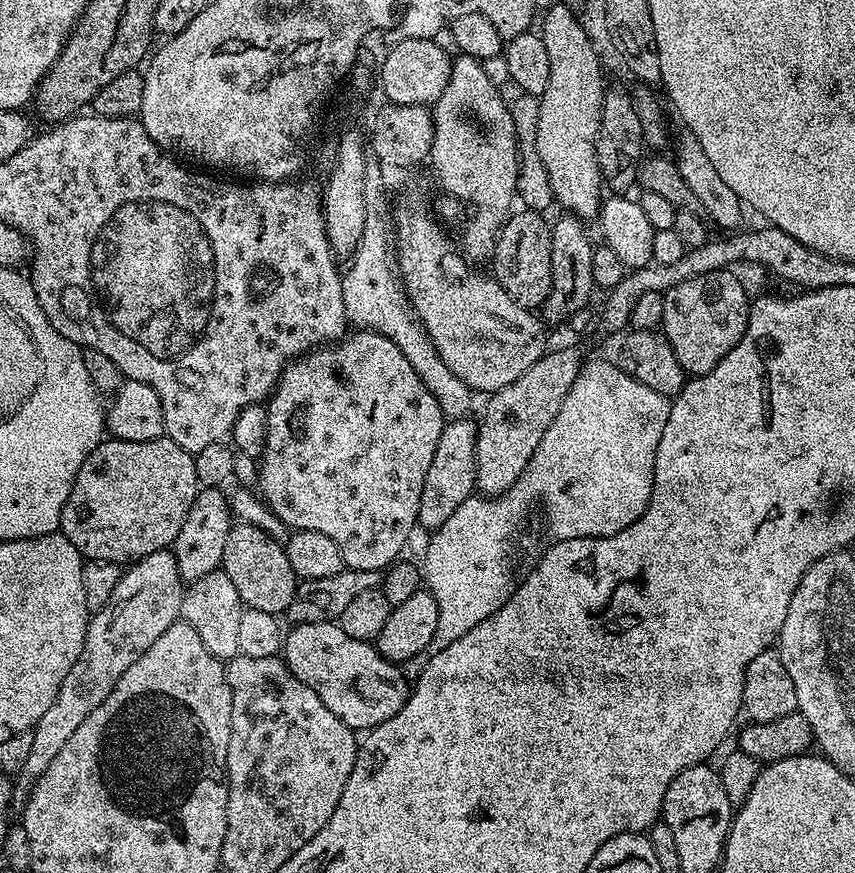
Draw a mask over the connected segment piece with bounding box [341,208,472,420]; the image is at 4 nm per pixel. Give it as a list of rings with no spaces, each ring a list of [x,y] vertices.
[[[380,208],[366,216],[366,227],[362,230],[360,245],[351,257],[348,272],[341,275],[343,305],[346,306],[349,323],[363,331],[376,332],[390,338],[414,372],[418,374],[442,408],[445,419],[463,419],[469,412],[472,391],[444,362],[426,335],[420,321],[408,301],[403,276],[396,262],[396,226],[394,216],[380,216]]]

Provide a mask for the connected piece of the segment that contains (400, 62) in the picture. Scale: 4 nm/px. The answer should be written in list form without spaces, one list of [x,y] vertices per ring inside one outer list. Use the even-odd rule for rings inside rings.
[[[410,38],[408,41],[398,42],[389,47],[386,54],[378,64],[378,88],[384,91],[383,99],[389,104],[401,104],[402,106],[418,106],[419,104],[431,106],[438,98],[442,98],[442,90],[446,90],[446,82],[450,82],[453,57],[448,56],[446,49],[435,39],[423,40],[422,38]]]

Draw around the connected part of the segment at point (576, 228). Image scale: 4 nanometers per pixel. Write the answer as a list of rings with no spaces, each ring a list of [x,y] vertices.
[[[560,214],[555,221],[551,221],[550,227],[550,270],[552,281],[550,282],[550,294],[542,305],[542,316],[549,325],[563,325],[578,310],[589,307],[594,285],[590,274],[590,258],[594,240],[588,237],[585,221],[579,216]]]

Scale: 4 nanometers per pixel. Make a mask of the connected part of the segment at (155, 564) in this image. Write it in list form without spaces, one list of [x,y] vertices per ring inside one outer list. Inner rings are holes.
[[[171,550],[146,554],[146,558],[127,565],[121,571],[118,586],[114,586],[114,594],[110,594],[106,606],[102,606],[100,612],[91,613],[84,649],[82,654],[78,654],[78,662],[70,666],[70,674],[66,674],[50,710],[46,710],[46,714],[38,718],[33,731],[30,754],[12,784],[10,808],[13,813],[23,813],[36,780],[42,778],[50,762],[58,758],[58,750],[62,750],[62,746],[70,742],[70,734],[74,734],[74,730],[78,730],[78,726],[82,726],[82,722],[86,722],[86,718],[90,718],[90,714],[94,714],[94,710],[98,710],[98,706],[102,706],[102,702],[110,698],[110,690],[114,690],[118,678],[122,678],[122,674],[126,674],[126,670],[130,670],[130,666],[134,666],[134,662],[138,662],[138,658],[142,658],[142,654],[146,654],[146,650],[150,650],[150,646],[154,646],[154,642],[158,642],[158,638],[162,638],[162,634],[166,634],[166,630],[170,630],[170,626],[181,619],[180,607],[184,601],[185,587],[186,581],[178,574],[176,555]]]

